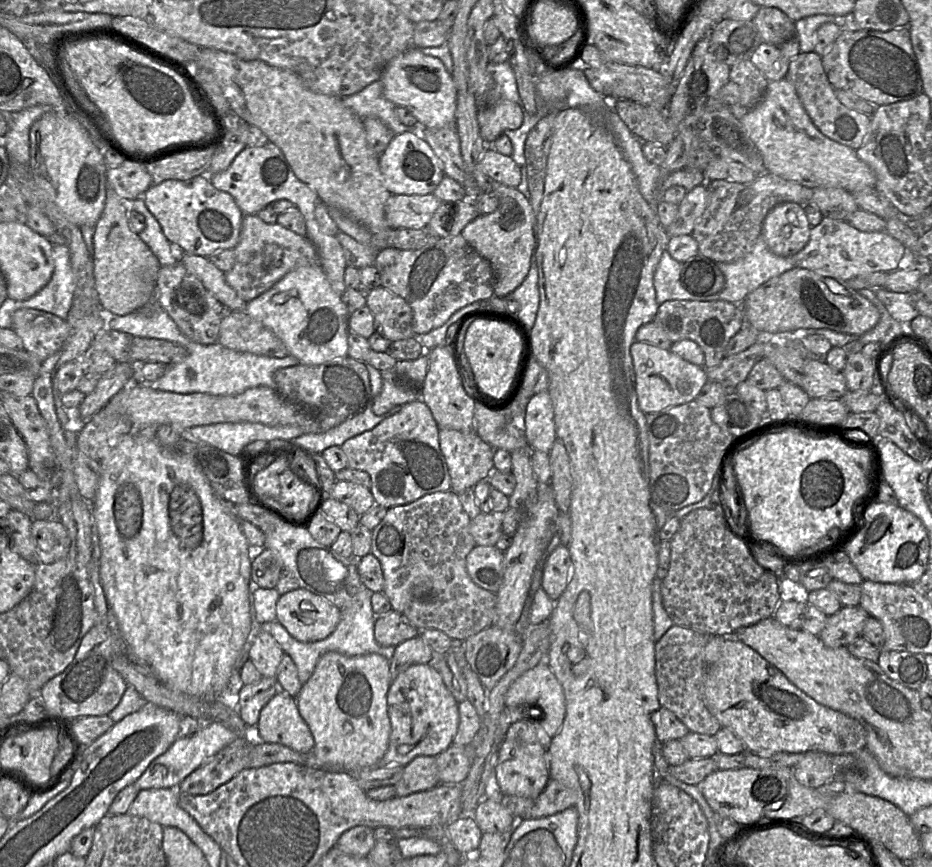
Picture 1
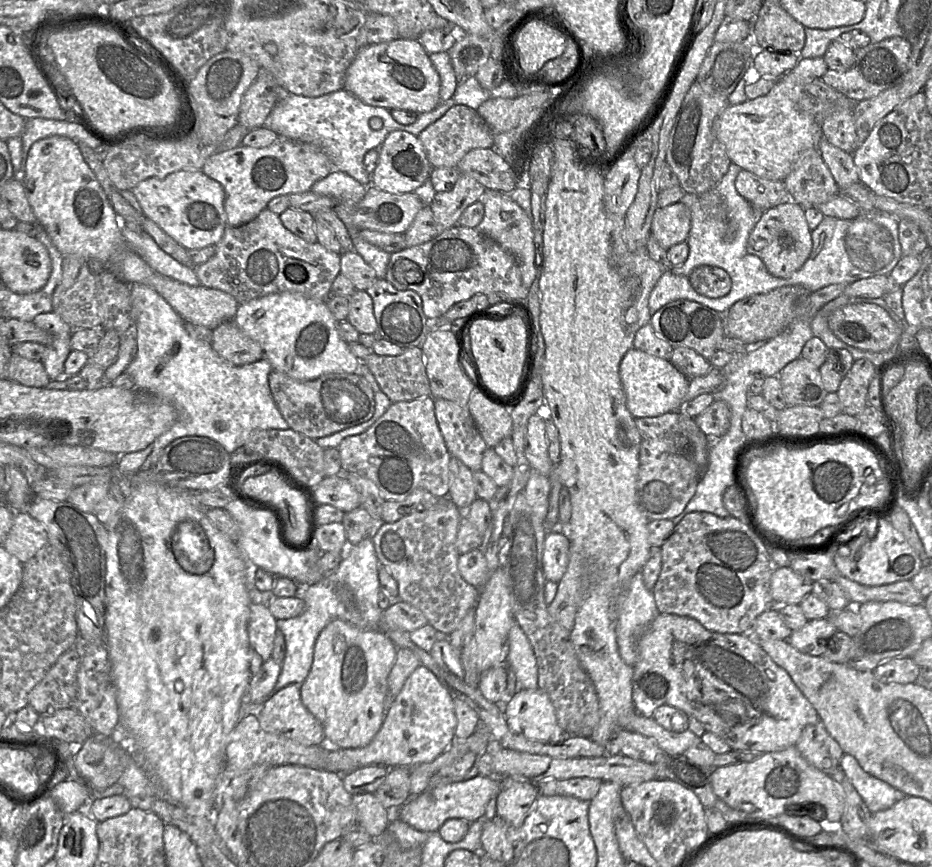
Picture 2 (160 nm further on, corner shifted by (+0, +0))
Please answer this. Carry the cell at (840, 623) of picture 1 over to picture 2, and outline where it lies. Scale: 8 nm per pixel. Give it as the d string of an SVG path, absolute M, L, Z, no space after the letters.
M829 618L809 620L802 628L792 631L787 641L798 651L819 657L824 654L830 638L837 631Z

